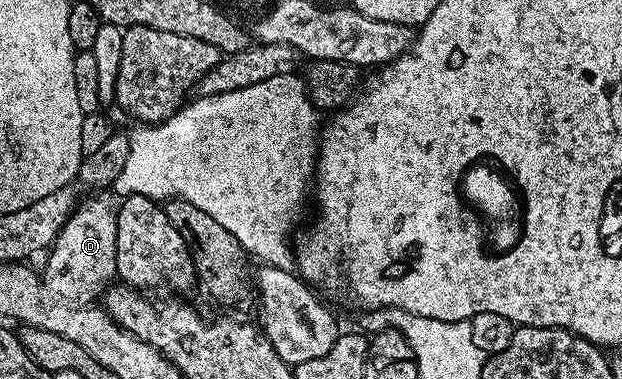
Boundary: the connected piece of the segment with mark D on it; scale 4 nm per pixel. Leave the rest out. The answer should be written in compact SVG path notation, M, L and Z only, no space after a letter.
M110 194L94 195L97 196L82 200L67 218L59 236L46 252L47 264L41 270L43 286L55 298L79 305L94 304L116 278L118 206Z

